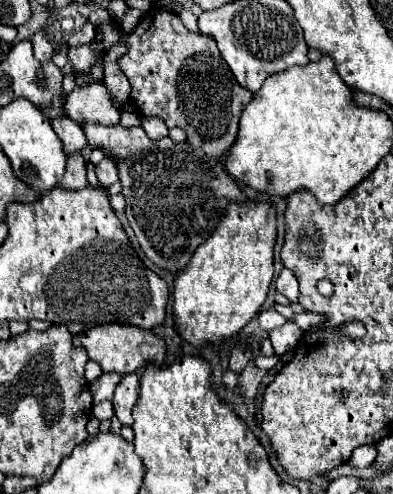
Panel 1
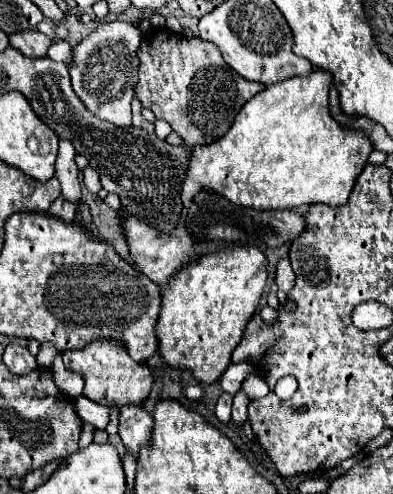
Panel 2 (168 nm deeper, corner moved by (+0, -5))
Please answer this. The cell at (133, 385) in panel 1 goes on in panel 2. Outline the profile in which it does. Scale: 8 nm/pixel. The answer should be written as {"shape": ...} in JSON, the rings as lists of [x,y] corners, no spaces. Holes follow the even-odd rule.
{"shape":[[[126,405],[120,409],[120,437],[128,451],[134,455],[142,445],[148,445],[152,431],[152,415],[144,405]]]}

